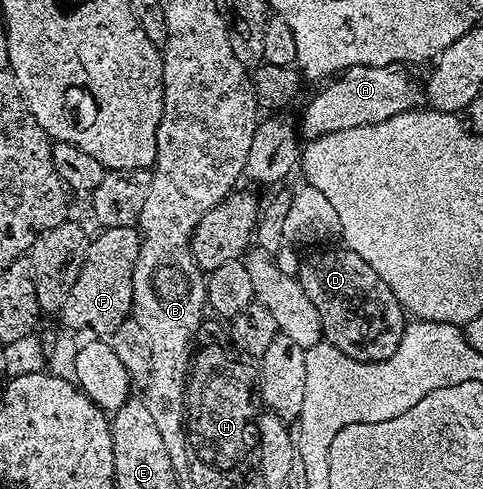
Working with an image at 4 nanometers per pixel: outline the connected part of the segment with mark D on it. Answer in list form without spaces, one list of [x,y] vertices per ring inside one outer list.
[[[325,247],[320,251],[310,252],[313,254],[309,258],[306,256],[301,262],[299,276],[303,291],[307,291],[307,299],[311,299],[311,303],[315,303],[315,311],[319,311],[324,340],[339,347],[343,355],[356,361],[386,361],[388,357],[395,355],[403,339],[407,314],[399,299],[395,299],[391,287],[383,283],[383,279],[363,258],[344,247],[333,248],[335,247]]]

